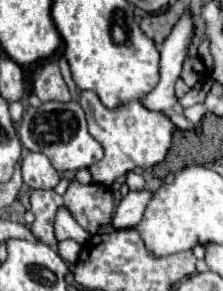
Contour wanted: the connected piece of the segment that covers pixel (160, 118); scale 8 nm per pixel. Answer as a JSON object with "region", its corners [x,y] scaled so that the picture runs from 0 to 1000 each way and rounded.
{"region":[[[408,309],[363,316],[354,357],[381,378],[408,467],[471,515],[462,550],[399,577],[408,598],[417,598],[417,625],[462,632],[462,639],[498,639],[534,605],[561,605],[578,584],[596,584],[596,577],[641,577],[641,584],[686,577],[695,564],[713,564],[740,543],[740,529],[767,502],[776,454],[794,440],[758,412],[749,392],[659,378],[623,344],[587,344],[570,357],[543,357],[516,378],[489,378],[489,371],[462,364],[444,330]]]}

